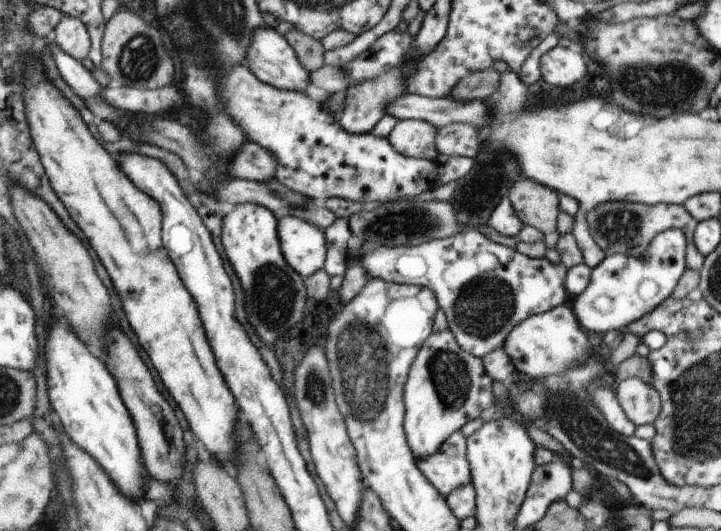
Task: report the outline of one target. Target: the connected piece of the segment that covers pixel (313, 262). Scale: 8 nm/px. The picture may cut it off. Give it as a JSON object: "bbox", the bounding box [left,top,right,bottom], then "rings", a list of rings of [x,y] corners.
{"bbox":[279,214,328,276],"rings":[[[293,214],[283,215],[279,219],[279,241],[284,259],[301,276],[309,276],[324,268],[328,254],[327,238],[316,225]]]}

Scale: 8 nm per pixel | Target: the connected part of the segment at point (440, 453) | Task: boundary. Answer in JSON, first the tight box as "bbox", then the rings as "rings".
{"bbox":[415,431,472,497],"rings":[[[461,431],[454,432],[427,458],[415,458],[416,467],[428,479],[429,484],[446,497],[455,488],[472,482],[467,459],[467,440]]]}

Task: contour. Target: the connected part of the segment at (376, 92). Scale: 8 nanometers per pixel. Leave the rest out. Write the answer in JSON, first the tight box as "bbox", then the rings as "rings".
{"bbox":[337,68,409,134],"rings":[[[393,68],[393,70],[385,70],[385,72],[379,72],[375,78],[371,80],[365,80],[361,84],[354,84],[354,86],[348,86],[343,92],[343,110],[341,110],[340,116],[337,118],[341,128],[345,132],[351,132],[353,134],[357,132],[370,132],[370,130],[377,124],[377,121],[385,114],[385,104],[395,100],[397,96],[407,95],[405,92],[405,78],[407,78],[409,70],[407,68]]]}

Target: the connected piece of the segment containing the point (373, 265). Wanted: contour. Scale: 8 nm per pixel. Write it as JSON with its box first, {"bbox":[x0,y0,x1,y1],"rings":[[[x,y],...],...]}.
{"bbox":[345,229,566,358],"rings":[[[475,229],[455,234],[445,240],[429,240],[425,244],[381,248],[362,244],[357,248],[345,246],[345,266],[359,264],[368,275],[393,284],[409,284],[429,288],[436,297],[439,310],[443,311],[448,329],[457,344],[474,357],[483,358],[496,348],[504,346],[509,332],[525,318],[564,304],[566,269],[561,262],[550,263],[545,257],[529,258],[514,248],[495,243]]]}

